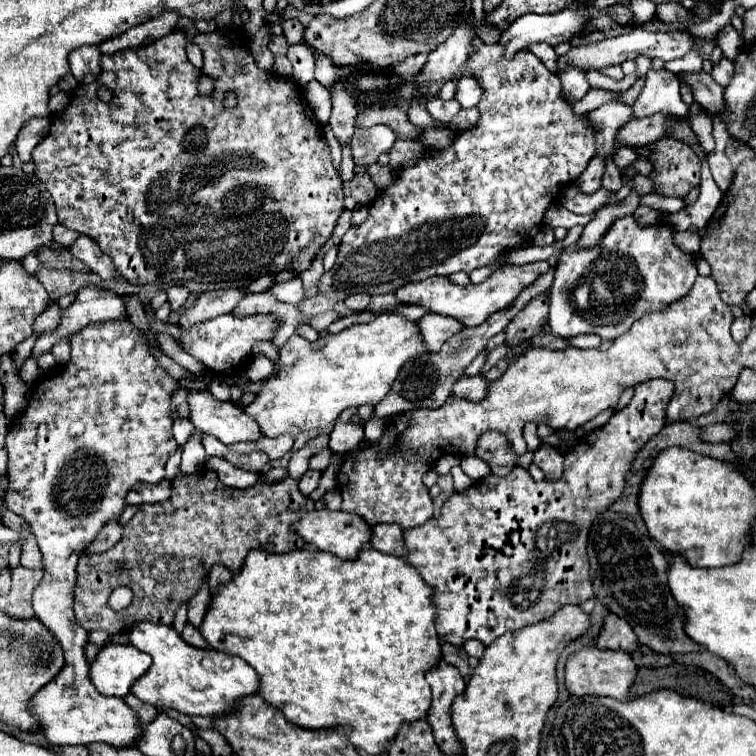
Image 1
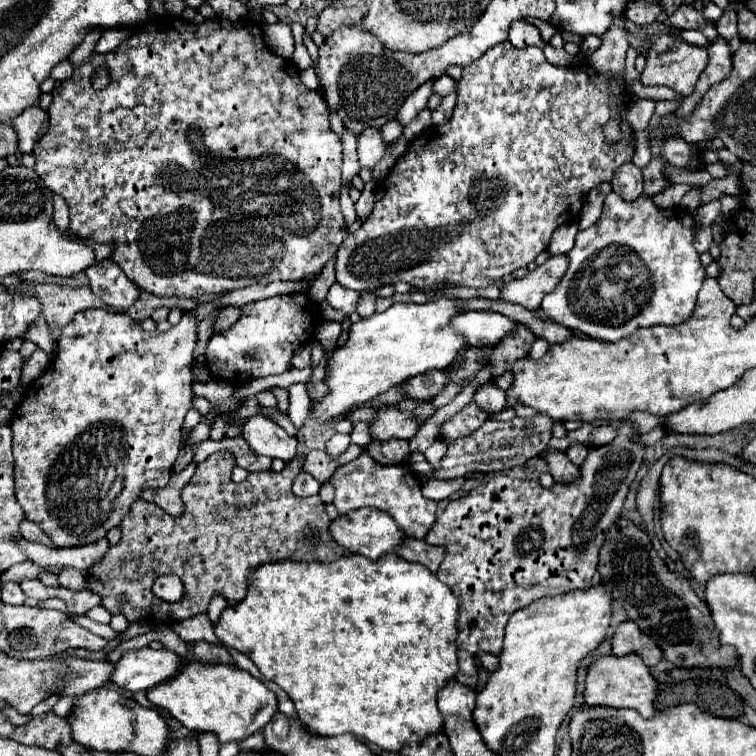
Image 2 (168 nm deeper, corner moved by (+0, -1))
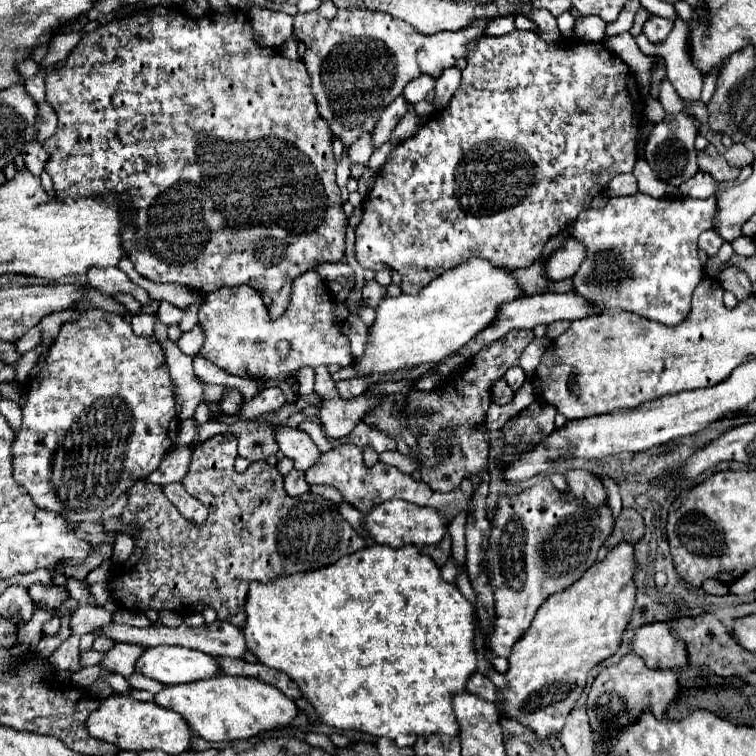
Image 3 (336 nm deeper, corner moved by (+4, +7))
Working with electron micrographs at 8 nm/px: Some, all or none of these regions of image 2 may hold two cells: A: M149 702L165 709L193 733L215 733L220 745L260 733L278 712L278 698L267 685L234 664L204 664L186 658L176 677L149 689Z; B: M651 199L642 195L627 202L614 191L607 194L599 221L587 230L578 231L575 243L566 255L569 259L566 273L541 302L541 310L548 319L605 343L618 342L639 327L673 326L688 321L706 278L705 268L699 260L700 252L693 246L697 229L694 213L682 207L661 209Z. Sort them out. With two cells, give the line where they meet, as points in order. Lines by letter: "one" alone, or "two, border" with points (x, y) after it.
A: one
B: one

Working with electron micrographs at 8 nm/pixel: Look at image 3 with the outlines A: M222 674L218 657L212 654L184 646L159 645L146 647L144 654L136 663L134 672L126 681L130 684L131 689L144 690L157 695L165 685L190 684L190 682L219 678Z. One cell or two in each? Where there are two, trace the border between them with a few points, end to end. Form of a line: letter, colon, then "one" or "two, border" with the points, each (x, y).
A: two, border (134, 671), (138, 670), (153, 679), (157, 679), (164, 685)

